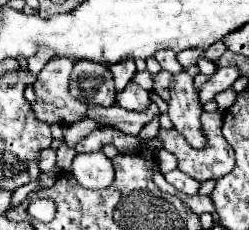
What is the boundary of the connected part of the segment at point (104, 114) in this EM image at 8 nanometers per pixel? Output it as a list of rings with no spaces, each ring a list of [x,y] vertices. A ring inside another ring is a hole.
[[[154,102],[144,112],[130,112],[130,110],[124,110],[116,104],[110,106],[110,108],[94,106],[92,110],[88,110],[88,118],[102,122],[102,124],[108,124],[108,126],[114,126],[116,130],[130,134],[130,136],[136,136],[158,114],[160,114],[160,110]]]

